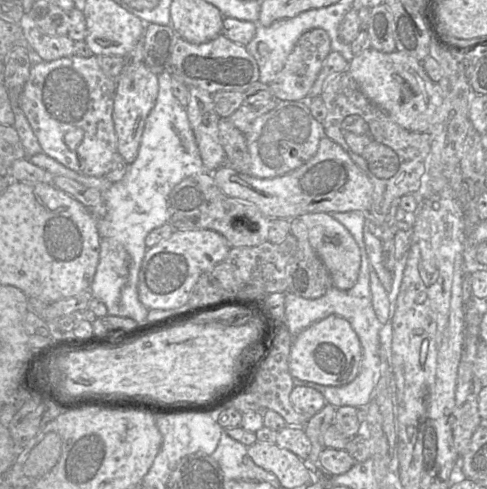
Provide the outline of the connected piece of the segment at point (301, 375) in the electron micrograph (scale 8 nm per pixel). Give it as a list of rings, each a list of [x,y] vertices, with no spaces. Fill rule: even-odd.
[[[330,315],[301,331],[293,340],[289,371],[293,378],[324,386],[343,386],[358,375],[363,357],[360,339],[350,322]]]

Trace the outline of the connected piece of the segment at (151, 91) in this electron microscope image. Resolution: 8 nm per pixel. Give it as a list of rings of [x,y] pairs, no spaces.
[[[144,62],[131,67],[126,65],[120,76],[116,79],[112,118],[118,139],[117,153],[129,165],[137,158],[145,122],[155,106],[158,92],[158,75],[151,71]]]

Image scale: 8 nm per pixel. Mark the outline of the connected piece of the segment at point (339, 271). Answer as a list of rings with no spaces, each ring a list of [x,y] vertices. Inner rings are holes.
[[[307,213],[299,218],[306,225],[309,242],[328,269],[334,286],[340,290],[354,287],[360,274],[362,252],[353,235],[331,214]]]

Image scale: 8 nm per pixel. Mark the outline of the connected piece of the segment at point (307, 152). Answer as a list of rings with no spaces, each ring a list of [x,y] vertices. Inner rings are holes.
[[[305,100],[278,101],[269,112],[257,117],[245,134],[250,162],[247,174],[261,179],[285,175],[310,160],[324,136],[322,124],[311,113]]]

